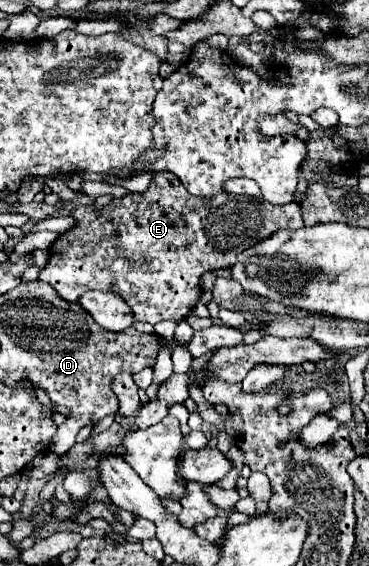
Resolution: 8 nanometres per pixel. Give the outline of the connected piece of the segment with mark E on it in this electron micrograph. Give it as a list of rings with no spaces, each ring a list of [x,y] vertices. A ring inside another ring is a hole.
[[[169,171],[157,173],[147,191],[129,193],[121,199],[113,199],[107,207],[101,209],[99,215],[93,211],[93,205],[79,205],[71,211],[71,215],[77,219],[77,225],[63,233],[49,247],[49,263],[39,273],[39,279],[49,283],[69,303],[75,303],[87,289],[113,291],[129,303],[135,321],[147,321],[151,325],[163,319],[171,319],[175,323],[185,319],[195,307],[195,301],[199,301],[201,297],[199,277],[205,271],[231,267],[237,253],[255,245],[257,241],[267,239],[279,229],[303,227],[301,207],[297,203],[273,205],[265,203],[265,199],[253,199],[233,193],[221,193],[203,201],[189,195],[185,187],[181,187],[181,181]],[[123,209],[131,209],[125,221]],[[179,209],[189,209],[189,217]]]

